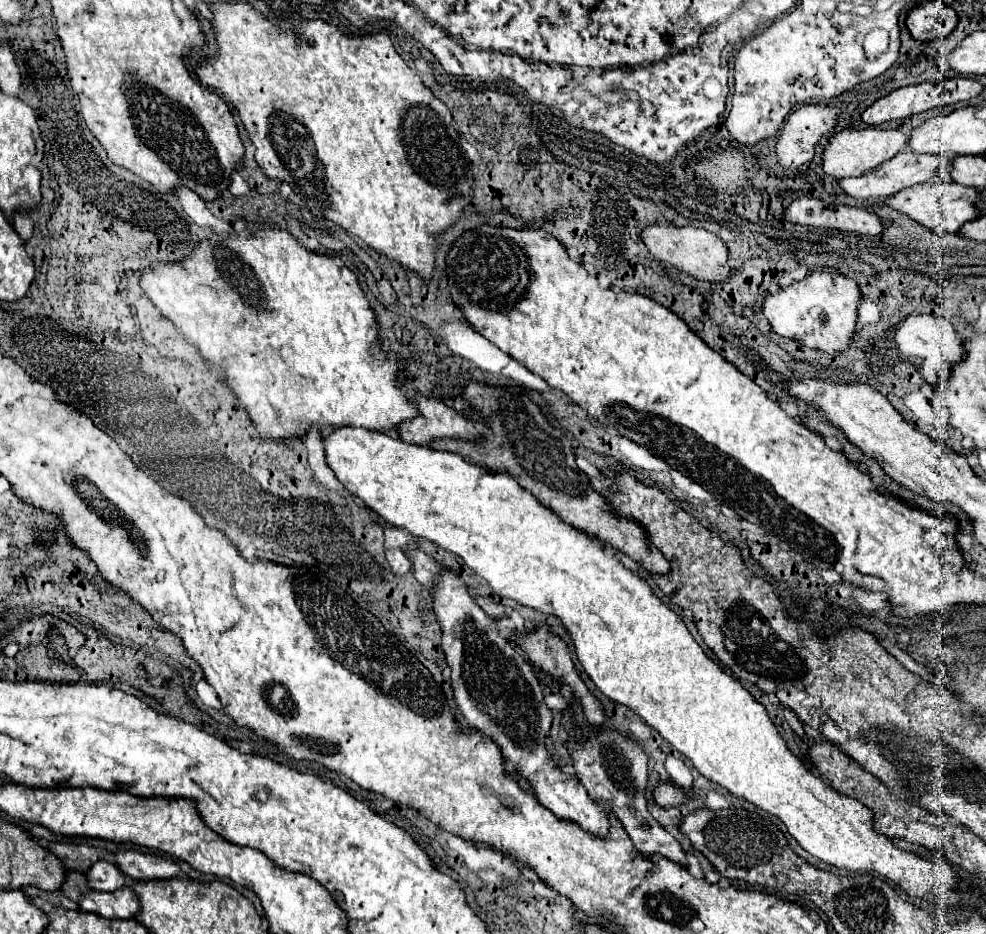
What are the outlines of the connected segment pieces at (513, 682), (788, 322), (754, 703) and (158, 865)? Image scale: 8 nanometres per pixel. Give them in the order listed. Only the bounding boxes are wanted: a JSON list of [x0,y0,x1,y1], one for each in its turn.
[[432,570,610,836],[762,272,862,356],[324,428,962,912],[114,850,180,880]]

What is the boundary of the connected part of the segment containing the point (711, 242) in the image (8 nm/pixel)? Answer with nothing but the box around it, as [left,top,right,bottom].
[642,224,732,284]

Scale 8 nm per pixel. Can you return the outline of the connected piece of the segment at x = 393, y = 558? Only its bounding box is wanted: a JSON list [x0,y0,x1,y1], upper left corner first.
[386,550,412,574]

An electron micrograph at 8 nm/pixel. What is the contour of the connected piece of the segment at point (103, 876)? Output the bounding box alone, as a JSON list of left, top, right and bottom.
[84,860,126,892]

